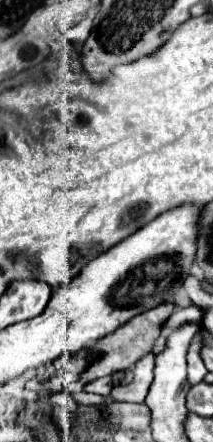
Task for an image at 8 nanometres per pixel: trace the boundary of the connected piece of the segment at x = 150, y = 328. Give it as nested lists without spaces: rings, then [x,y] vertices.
[[[169,303],[169,305],[157,305],[157,309],[149,309],[137,317],[133,317],[133,321],[129,321],[127,325],[123,325],[121,329],[117,329],[115,333],[111,333],[109,337],[101,339],[93,349],[99,351],[99,359],[91,363],[91,367],[81,375],[81,381],[83,383],[89,383],[93,379],[99,379],[99,377],[105,377],[105,375],[113,375],[117,371],[123,371],[123,367],[129,367],[133,369],[133,365],[143,359],[147,353],[153,351],[153,343],[155,339],[161,335],[161,325],[169,319],[169,315],[177,309],[175,303]]]

